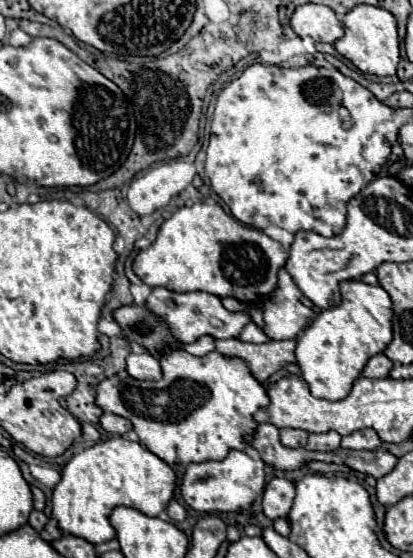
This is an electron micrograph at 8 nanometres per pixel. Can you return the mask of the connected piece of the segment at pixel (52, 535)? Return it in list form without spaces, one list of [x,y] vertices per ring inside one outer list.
[[[49,519],[49,523],[43,527],[43,531],[41,531],[41,537],[45,539],[45,541],[55,541],[55,539],[59,539],[61,537],[61,531],[59,531],[59,527],[57,527],[57,521],[55,519]]]

